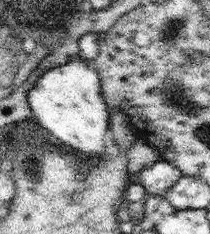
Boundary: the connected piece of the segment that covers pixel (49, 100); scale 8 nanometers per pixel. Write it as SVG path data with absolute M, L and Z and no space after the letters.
M79 57L49 68L28 91L27 101L42 130L61 145L88 157L105 154L104 133L110 128L110 107L103 97L99 74L92 61Z

